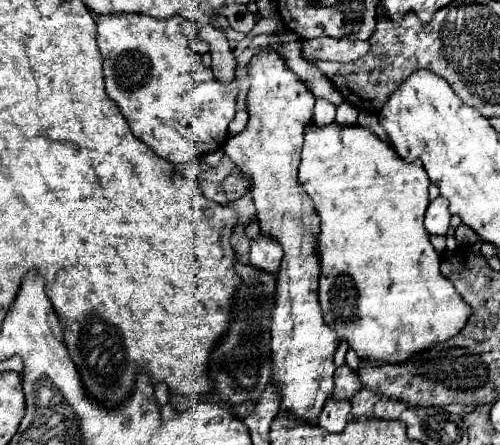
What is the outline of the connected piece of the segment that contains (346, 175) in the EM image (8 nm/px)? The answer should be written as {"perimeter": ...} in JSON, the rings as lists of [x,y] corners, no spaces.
{"perimeter":[[[336,123],[326,125],[326,127],[306,127],[306,141],[302,149],[302,161],[300,161],[300,175],[298,175],[300,185],[306,189],[306,193],[312,197],[316,213],[320,217],[320,263],[322,263],[322,273],[320,273],[320,307],[324,311],[324,321],[332,323],[332,329],[336,331],[336,341],[342,343],[346,341],[360,359],[368,361],[386,361],[386,363],[404,363],[404,359],[410,359],[412,355],[426,351],[428,347],[434,347],[438,343],[444,343],[446,339],[458,335],[458,331],[464,329],[468,323],[472,311],[468,303],[460,297],[460,293],[452,287],[452,283],[440,273],[440,255],[434,251],[428,231],[424,229],[424,215],[428,209],[428,177],[420,161],[416,163],[406,163],[402,157],[396,155],[396,151],[380,141],[372,131],[352,125],[352,127],[340,127]]]}

